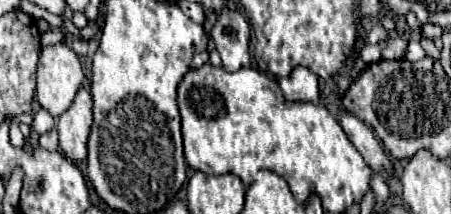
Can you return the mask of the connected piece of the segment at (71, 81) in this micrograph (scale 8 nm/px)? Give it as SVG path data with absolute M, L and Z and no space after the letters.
M62 43L42 49L36 77L38 101L52 117L60 117L70 107L84 81L78 55Z

